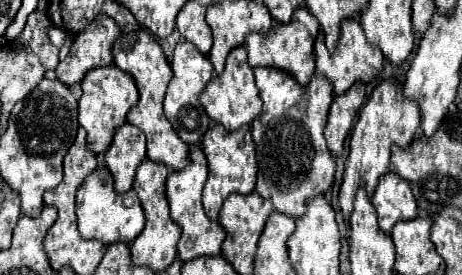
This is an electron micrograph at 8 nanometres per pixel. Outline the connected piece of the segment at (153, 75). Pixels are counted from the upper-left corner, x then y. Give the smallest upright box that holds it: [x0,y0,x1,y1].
[113,27,189,171]

